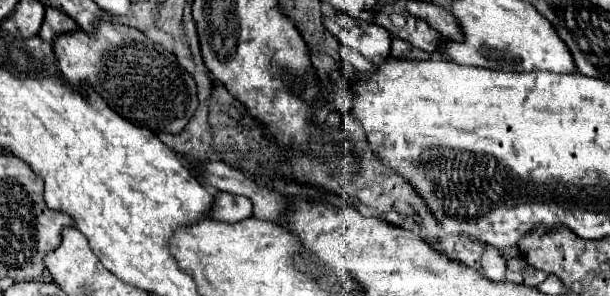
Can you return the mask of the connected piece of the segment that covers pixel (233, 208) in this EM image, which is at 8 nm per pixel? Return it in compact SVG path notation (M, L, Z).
M216 193L214 205L216 207L214 207L212 215L216 217L216 221L236 223L236 221L242 221L246 217L252 217L252 203L250 203L250 199L240 197L240 195Z

